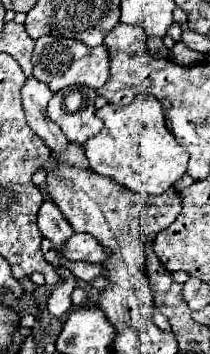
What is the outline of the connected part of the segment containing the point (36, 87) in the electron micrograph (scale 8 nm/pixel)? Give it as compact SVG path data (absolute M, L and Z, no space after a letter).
M30 76L30 78L26 78L26 82L24 82L24 86L22 86L20 92L22 92L24 114L26 114L26 120L28 120L30 128L42 140L46 140L46 144L52 150L64 150L64 146L68 142L66 136L46 116L46 106L48 106L48 100L52 98L52 92L48 90L48 86L42 84L42 82L38 82L34 76Z

